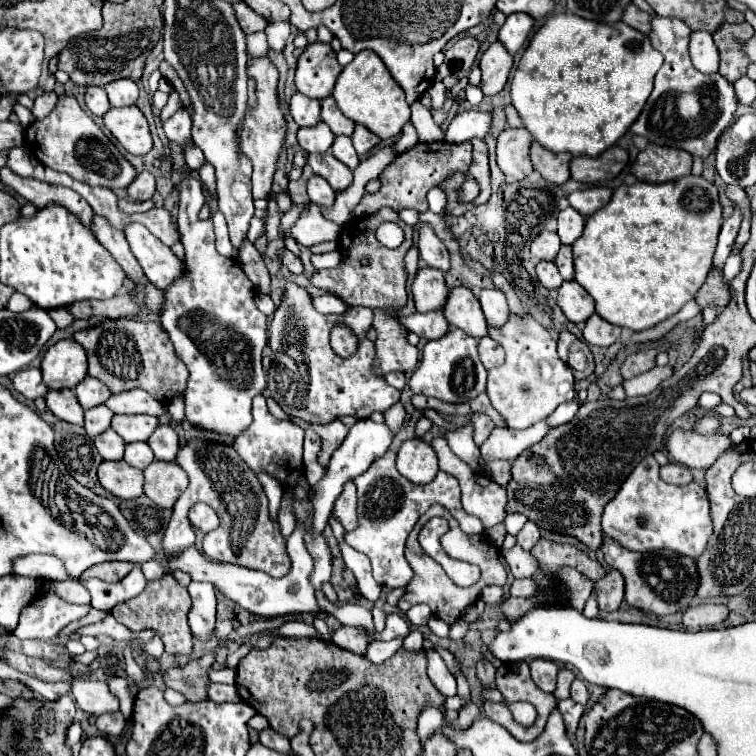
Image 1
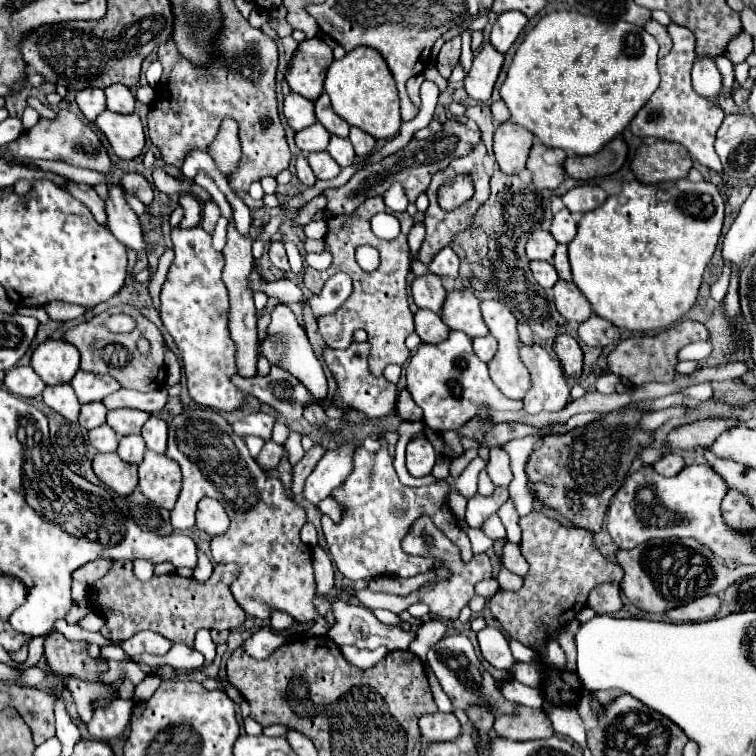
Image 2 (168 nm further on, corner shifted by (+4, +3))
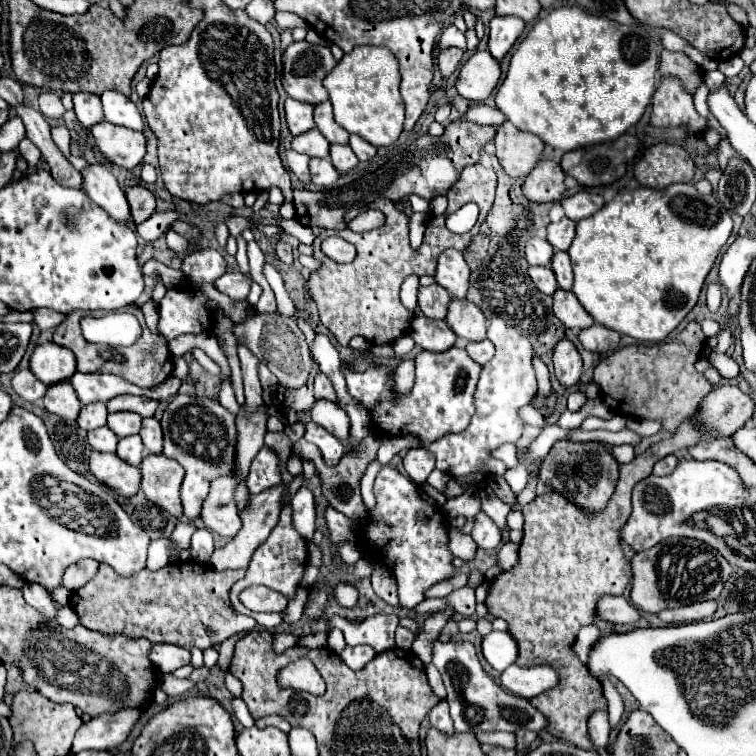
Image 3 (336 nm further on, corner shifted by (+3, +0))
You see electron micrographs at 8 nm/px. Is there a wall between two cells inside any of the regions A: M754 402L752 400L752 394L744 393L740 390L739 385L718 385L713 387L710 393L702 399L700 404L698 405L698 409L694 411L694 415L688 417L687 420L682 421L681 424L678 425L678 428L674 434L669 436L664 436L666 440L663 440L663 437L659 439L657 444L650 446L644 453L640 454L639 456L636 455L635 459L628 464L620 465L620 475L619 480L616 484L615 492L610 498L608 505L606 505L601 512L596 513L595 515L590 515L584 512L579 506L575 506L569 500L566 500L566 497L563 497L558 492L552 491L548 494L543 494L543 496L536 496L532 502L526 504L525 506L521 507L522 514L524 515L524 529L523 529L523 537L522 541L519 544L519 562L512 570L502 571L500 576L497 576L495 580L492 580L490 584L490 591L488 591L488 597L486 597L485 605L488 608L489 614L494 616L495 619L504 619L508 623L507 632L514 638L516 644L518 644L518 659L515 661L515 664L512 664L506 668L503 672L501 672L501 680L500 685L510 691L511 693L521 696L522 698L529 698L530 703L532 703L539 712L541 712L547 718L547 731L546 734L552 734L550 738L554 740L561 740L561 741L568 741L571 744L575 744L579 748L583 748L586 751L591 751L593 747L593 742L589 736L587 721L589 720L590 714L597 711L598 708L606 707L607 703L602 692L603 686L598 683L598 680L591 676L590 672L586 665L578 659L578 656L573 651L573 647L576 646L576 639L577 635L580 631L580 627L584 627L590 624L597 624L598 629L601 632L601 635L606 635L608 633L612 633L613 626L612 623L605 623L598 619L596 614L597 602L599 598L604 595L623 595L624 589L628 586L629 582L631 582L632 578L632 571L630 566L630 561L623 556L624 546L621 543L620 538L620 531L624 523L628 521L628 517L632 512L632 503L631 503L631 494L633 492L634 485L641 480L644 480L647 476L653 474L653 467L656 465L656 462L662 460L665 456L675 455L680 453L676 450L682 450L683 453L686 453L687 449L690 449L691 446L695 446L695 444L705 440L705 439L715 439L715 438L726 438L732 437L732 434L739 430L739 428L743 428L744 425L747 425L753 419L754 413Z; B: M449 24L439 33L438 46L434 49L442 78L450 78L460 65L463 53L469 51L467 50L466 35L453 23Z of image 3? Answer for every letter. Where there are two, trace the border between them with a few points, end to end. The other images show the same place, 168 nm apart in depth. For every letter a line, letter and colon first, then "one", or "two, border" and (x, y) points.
A: two, border (515, 664), (523, 667), (548, 664), (558, 676), (555, 685), (530, 699)
B: two, border (463, 52), (457, 46), (448, 46), (435, 54)

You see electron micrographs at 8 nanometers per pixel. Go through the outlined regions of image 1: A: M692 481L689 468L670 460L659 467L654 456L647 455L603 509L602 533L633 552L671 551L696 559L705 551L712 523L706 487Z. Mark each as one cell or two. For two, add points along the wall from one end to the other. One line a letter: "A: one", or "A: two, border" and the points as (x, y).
A: two, border (660, 467), (659, 476), (667, 483), (685, 485), (691, 482)

